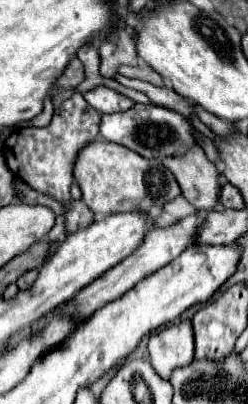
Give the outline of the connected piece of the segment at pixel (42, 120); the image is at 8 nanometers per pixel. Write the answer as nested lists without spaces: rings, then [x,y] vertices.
[[[46,97],[45,101],[43,102],[43,105],[44,105],[44,109],[39,115],[37,115],[31,121],[21,122],[21,123],[17,124],[17,126],[19,128],[34,127],[34,126],[35,127],[47,126],[50,123],[51,118],[52,118],[53,104],[52,104],[50,98]]]

